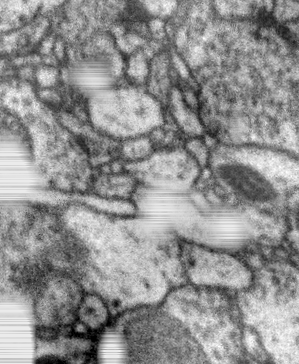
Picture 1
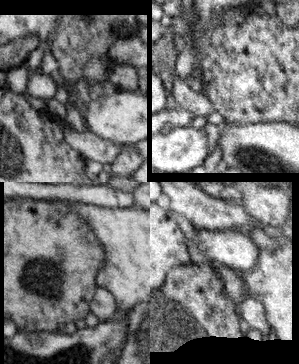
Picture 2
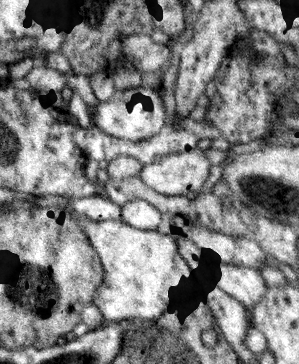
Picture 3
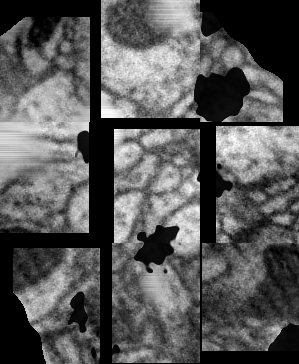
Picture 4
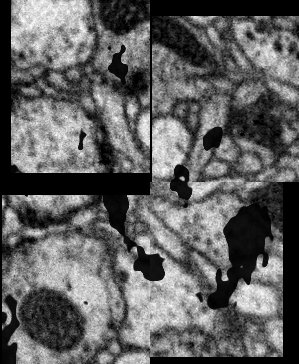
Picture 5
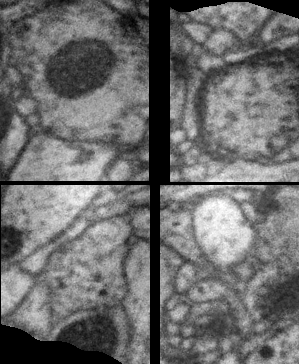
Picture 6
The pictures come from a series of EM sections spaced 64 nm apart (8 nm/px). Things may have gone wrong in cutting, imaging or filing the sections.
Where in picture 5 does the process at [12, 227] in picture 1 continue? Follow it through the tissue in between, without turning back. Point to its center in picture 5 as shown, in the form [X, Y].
[46, 316]

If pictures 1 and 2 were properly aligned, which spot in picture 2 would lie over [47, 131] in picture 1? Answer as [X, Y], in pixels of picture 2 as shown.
[38, 141]

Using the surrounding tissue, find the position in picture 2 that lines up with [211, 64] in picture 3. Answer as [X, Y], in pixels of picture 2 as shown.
[216, 40]

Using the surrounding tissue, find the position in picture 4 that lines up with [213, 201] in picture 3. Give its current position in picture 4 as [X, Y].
[55, 198]

